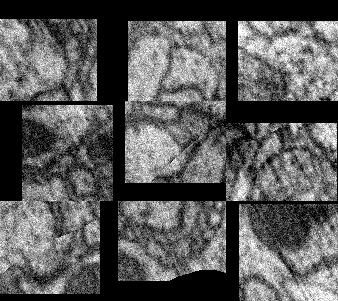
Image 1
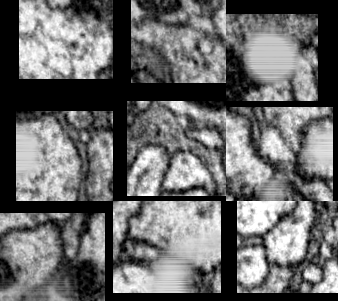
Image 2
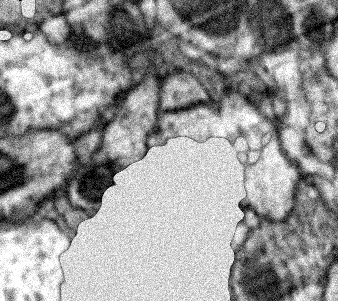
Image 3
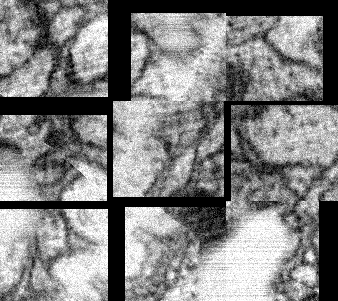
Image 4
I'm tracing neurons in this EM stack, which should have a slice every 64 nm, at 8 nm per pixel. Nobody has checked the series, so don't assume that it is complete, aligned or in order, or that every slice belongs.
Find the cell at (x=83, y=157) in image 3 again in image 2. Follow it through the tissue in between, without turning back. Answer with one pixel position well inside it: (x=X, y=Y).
(x=71, y=232)

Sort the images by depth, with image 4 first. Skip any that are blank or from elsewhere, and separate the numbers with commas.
4, 1, 2, 3

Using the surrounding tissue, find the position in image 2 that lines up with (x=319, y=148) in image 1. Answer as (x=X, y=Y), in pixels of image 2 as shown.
(x=291, y=183)

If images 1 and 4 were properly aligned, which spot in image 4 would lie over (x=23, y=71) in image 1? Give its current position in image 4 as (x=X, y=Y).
(x=3, y=43)

